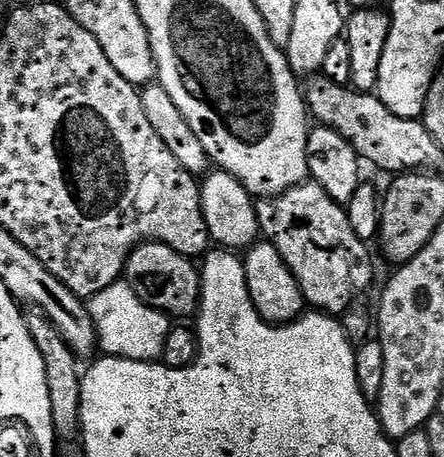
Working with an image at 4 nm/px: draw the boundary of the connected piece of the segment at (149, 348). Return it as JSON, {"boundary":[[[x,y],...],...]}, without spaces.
{"boundary":[[[124,281],[113,283],[108,289],[93,295],[88,301],[88,310],[94,322],[94,329],[98,332],[98,347],[101,350],[106,350],[103,352],[107,356],[120,359],[141,359],[143,361],[154,361],[161,356],[164,341],[172,326],[171,320],[161,311],[150,307],[144,301],[140,301],[140,297],[136,297],[134,290]]]}

